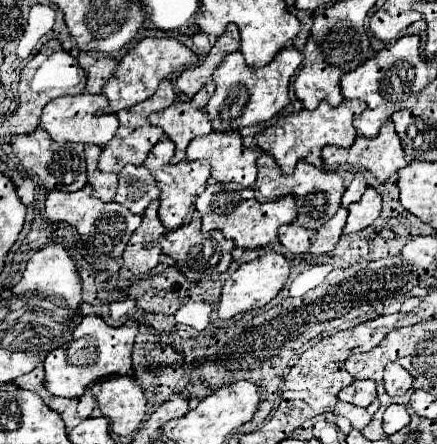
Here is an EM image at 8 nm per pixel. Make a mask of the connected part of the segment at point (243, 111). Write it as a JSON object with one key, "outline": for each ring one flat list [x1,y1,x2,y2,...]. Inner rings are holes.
{"outline":[[285,47,275,55,273,63,253,71,253,67,245,63,239,51,229,53,223,59,221,67,217,67,217,71,213,73,213,81,217,89,207,103,213,129,215,131,237,131,239,127,257,125,257,123,273,119,289,103,289,95,287,95,289,83,297,67,301,65,301,61,303,61,303,55,295,47]]}

